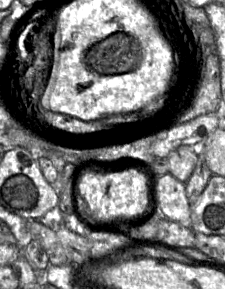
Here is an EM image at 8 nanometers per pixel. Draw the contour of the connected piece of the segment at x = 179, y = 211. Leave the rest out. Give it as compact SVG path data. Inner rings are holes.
M171 173L156 176L156 197L161 217L190 225L192 206L186 195L185 183Z

